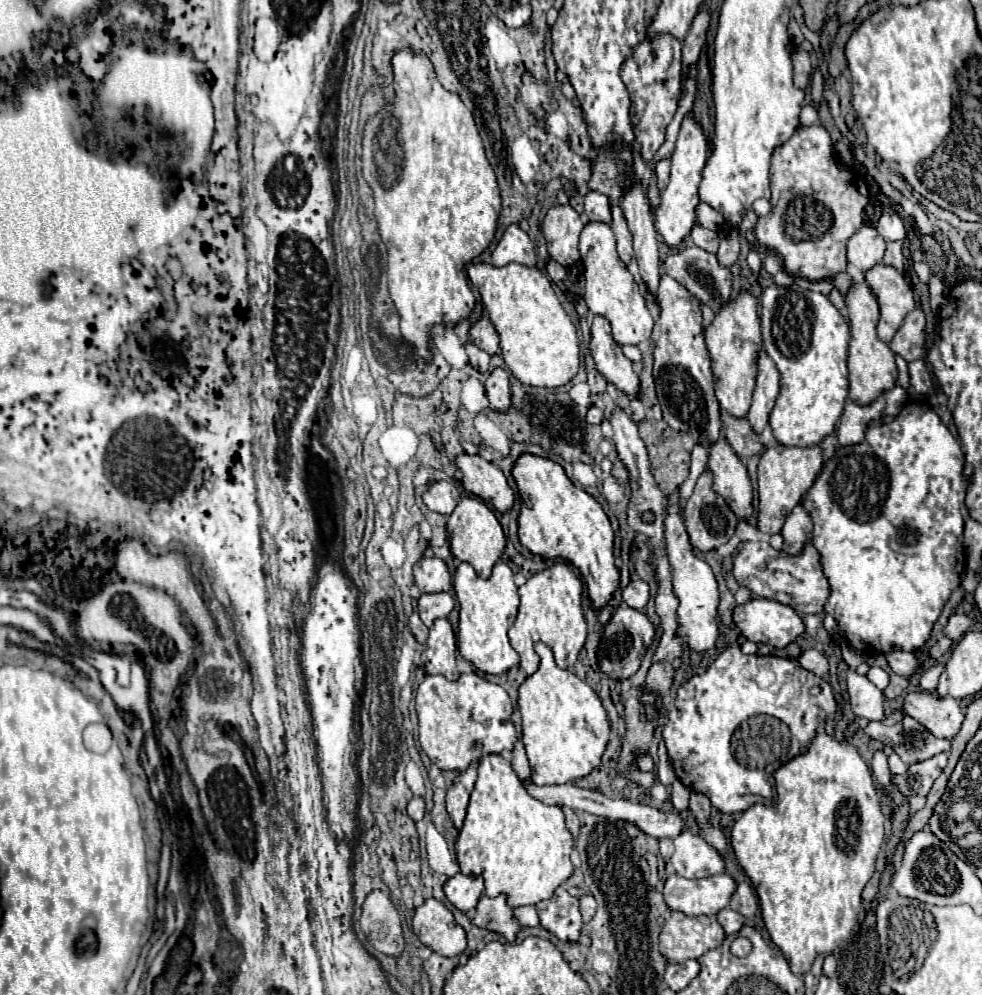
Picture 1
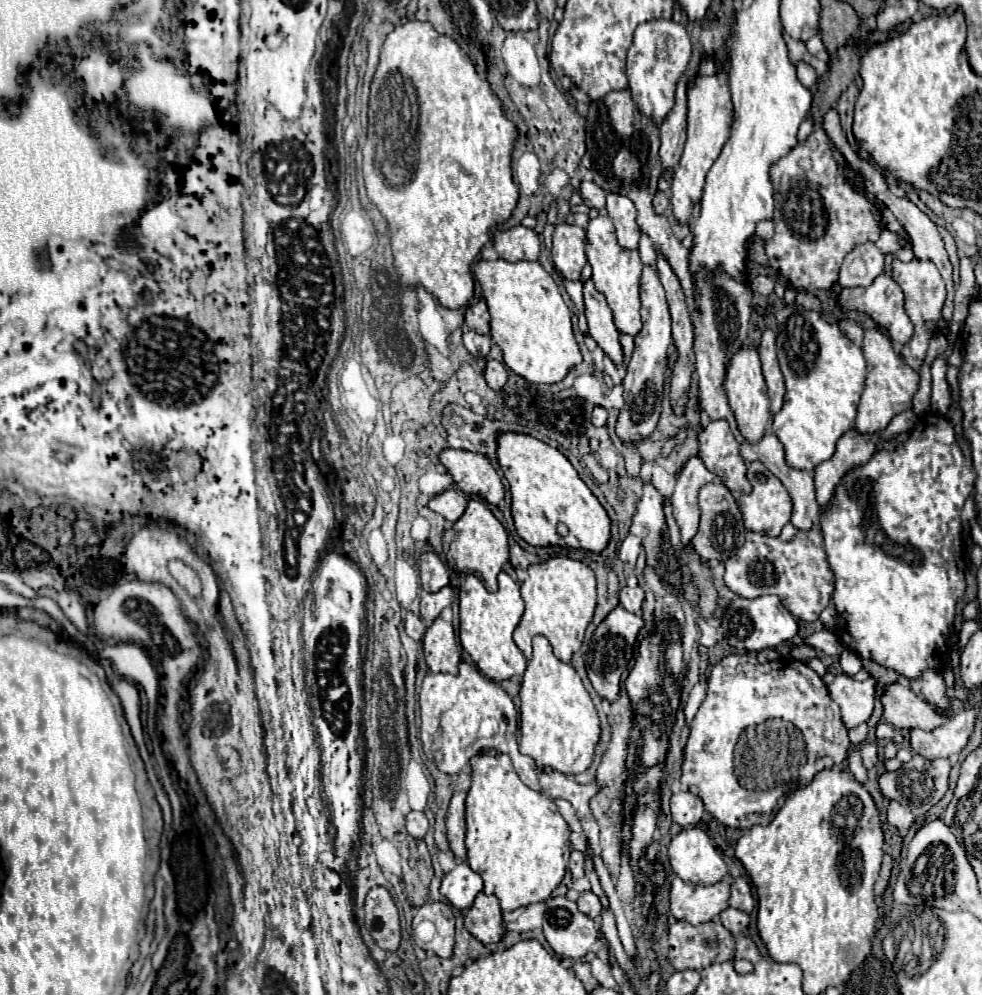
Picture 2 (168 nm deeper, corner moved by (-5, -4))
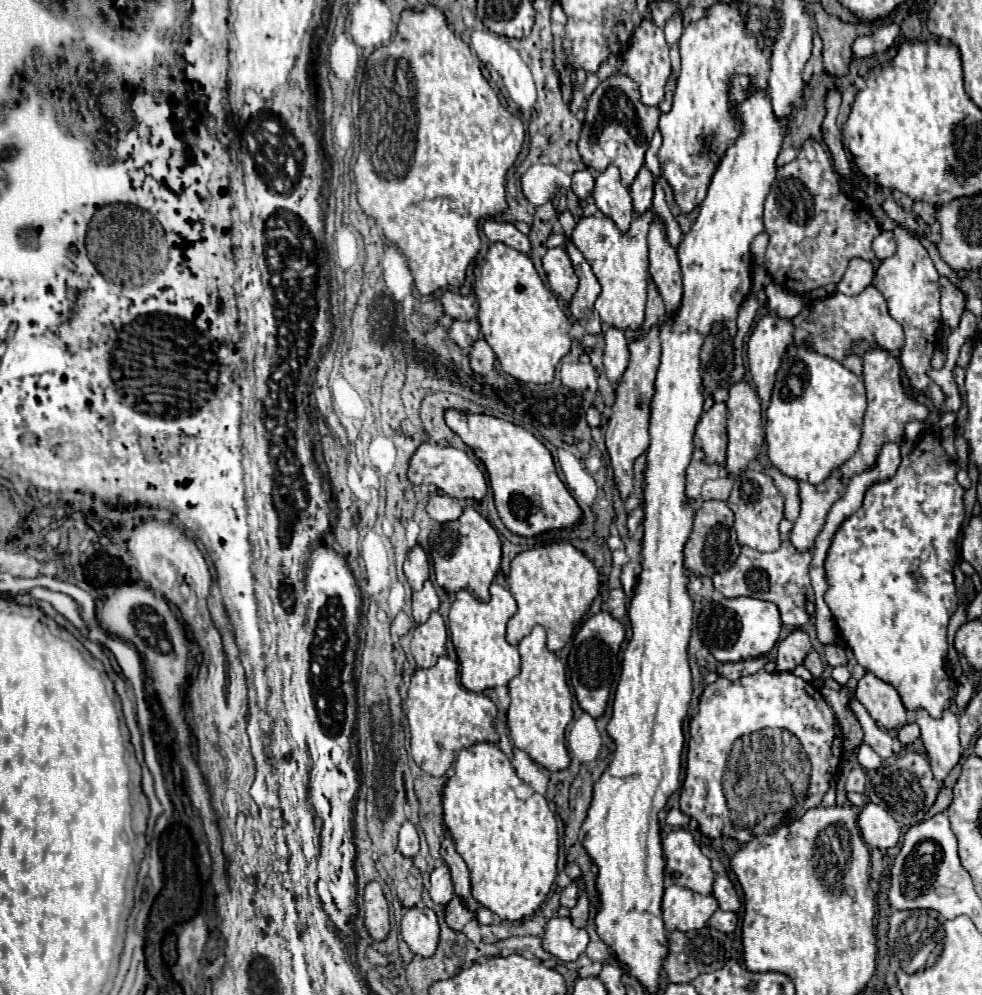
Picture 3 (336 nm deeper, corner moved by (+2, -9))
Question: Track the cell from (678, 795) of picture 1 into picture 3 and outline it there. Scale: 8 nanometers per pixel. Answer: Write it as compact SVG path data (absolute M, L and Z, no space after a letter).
M670 809L668 811L668 817L666 817L666 823L672 825L672 827L686 827L690 821L688 815L684 815L680 809Z

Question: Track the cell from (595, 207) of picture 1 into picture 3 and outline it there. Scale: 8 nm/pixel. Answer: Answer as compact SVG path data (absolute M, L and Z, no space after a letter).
M588 169L576 171L572 175L572 191L580 201L588 201L592 195L592 189L594 189L594 177Z

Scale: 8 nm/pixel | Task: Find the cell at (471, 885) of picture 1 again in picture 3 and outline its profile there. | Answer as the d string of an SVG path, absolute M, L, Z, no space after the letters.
M446 865L436 867L430 875L432 879L432 901L438 905L448 905L448 901L456 895L454 885L452 885L452 875Z

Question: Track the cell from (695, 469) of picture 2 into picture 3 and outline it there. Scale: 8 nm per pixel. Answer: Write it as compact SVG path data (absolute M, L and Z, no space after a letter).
M696 449L690 461L690 467L686 469L686 499L698 501L702 497L702 485L708 479L716 479L718 475L720 475L720 467L704 463L704 453Z

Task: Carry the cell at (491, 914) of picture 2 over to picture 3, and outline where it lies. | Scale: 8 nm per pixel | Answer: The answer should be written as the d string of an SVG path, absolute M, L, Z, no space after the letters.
M454 897L448 905L446 905L446 923L454 929L454 931L462 931L464 925L468 921L472 921L472 911L460 901L460 897Z

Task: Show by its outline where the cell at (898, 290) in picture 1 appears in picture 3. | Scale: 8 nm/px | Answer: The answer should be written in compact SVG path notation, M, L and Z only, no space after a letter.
M868 285L860 295L854 295L854 297L834 293L822 301L808 303L792 323L796 329L794 331L796 343L802 343L804 339L808 339L812 341L814 351L838 361L842 361L850 353L852 341L858 341L858 339L868 339L872 343L884 345L884 349L894 355L904 345L904 329L900 323L896 323L890 317L886 299L874 285Z

